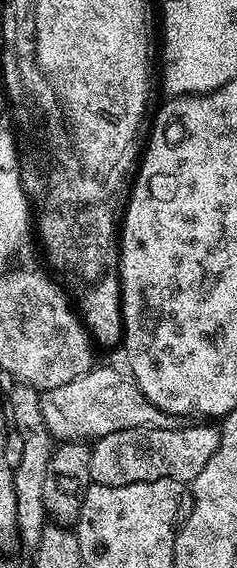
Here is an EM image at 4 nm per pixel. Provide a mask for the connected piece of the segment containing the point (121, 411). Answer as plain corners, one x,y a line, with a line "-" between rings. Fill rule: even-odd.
91,366
88,373
72,377
72,381
64,381
64,385
56,385
56,389
41,392
38,401
40,413
44,413
44,421
55,440
90,441
95,437
124,429
137,427
176,429
183,426
183,416
169,415
156,409
156,405
152,405
152,401
148,401
148,397
140,393
138,383
129,370
121,366
120,368
98,366

